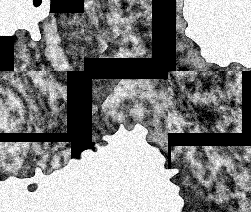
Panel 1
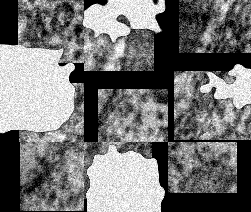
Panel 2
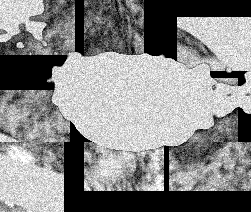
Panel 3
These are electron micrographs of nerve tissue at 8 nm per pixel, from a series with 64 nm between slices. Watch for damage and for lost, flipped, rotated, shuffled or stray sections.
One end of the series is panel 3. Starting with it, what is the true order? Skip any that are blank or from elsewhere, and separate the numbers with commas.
3, 1, 2

